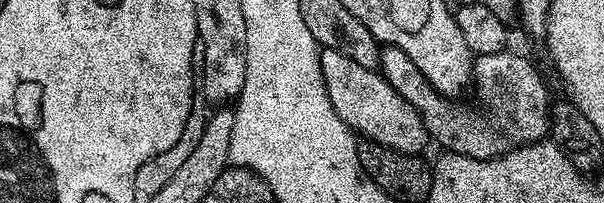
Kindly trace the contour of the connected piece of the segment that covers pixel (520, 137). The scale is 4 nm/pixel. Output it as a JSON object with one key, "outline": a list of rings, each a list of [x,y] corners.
{"outline":[[[384,46],[381,49],[378,70],[422,116],[431,141],[453,154],[465,154],[478,160],[498,158],[520,146],[531,146],[549,133],[550,96],[540,85],[539,69],[523,53],[505,50],[475,57],[472,82],[474,90],[476,86],[476,110],[463,110],[456,106],[460,104],[438,93],[430,80],[418,72],[418,64],[398,48]]]}

